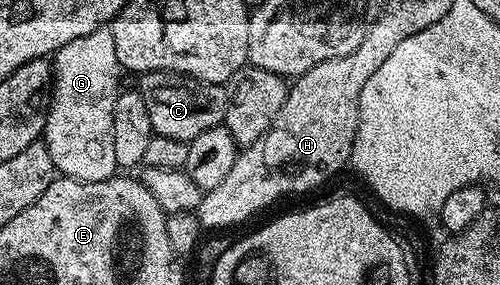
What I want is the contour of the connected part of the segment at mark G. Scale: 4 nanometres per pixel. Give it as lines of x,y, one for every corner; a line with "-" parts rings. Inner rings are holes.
110,26
93,29
77,41
69,41
53,56
53,86
49,91
47,120
41,142
49,149
60,176
77,181
105,181
117,171
113,153
113,105
121,84
121,68

